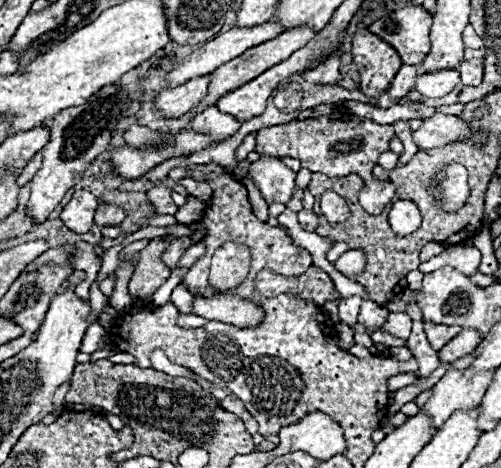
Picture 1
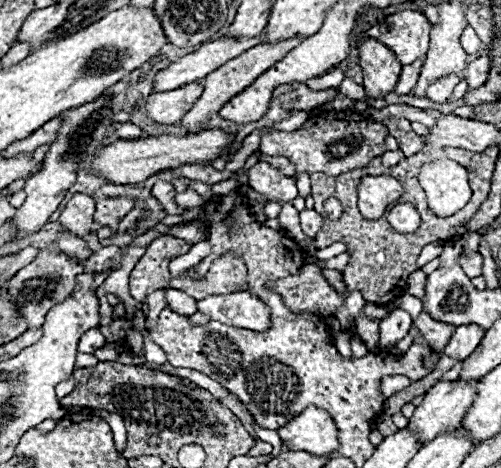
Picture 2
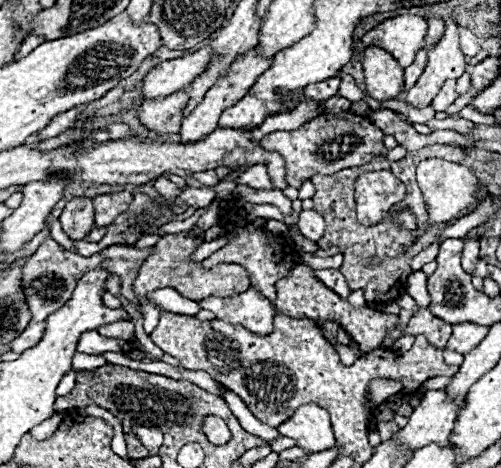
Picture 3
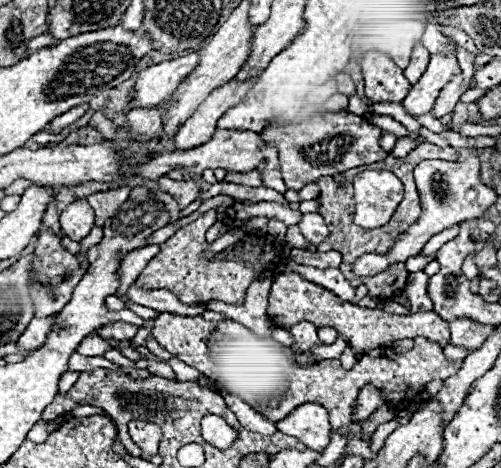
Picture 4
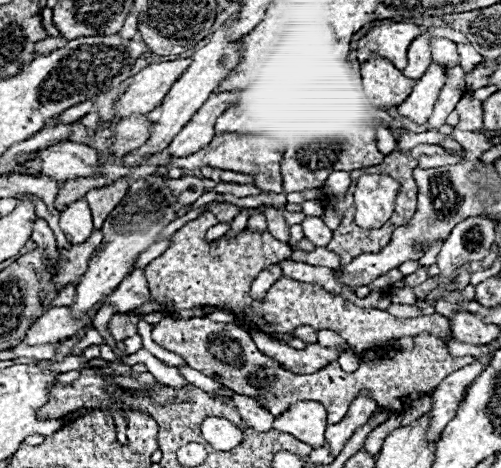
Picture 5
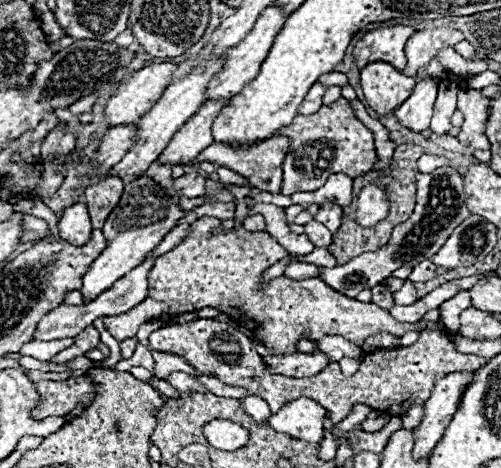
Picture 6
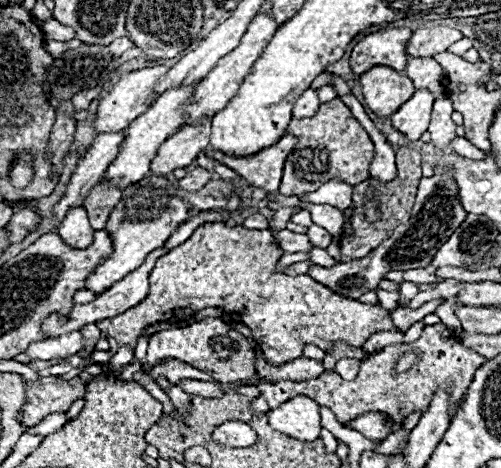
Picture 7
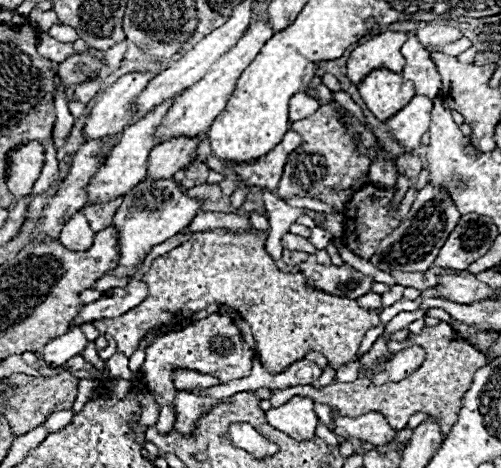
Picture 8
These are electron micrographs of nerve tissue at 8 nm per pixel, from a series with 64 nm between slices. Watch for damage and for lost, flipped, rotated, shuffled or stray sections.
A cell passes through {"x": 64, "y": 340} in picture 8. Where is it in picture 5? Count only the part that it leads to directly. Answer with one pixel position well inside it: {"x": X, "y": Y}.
{"x": 35, "y": 352}

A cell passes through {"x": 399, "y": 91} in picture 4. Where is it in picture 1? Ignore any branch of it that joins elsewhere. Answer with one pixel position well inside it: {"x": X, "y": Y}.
{"x": 377, "y": 62}

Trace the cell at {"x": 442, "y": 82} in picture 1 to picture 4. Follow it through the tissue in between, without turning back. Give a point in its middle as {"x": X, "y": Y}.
{"x": 451, "y": 94}

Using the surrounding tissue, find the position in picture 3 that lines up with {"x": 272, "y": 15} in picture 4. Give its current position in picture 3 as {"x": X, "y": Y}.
{"x": 272, "y": 15}

